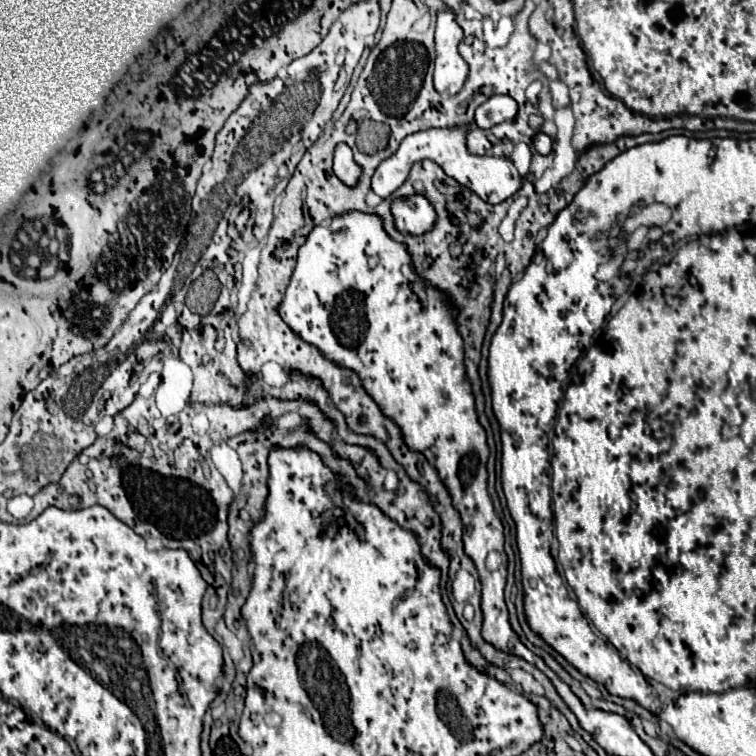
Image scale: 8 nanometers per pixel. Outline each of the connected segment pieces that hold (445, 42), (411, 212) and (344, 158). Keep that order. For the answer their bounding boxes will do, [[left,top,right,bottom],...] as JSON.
[[434,11,466,87],[392,195,436,235],[334,143,362,187]]

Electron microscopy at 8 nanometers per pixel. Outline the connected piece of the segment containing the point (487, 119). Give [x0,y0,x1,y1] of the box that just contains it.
[478,95,518,129]

